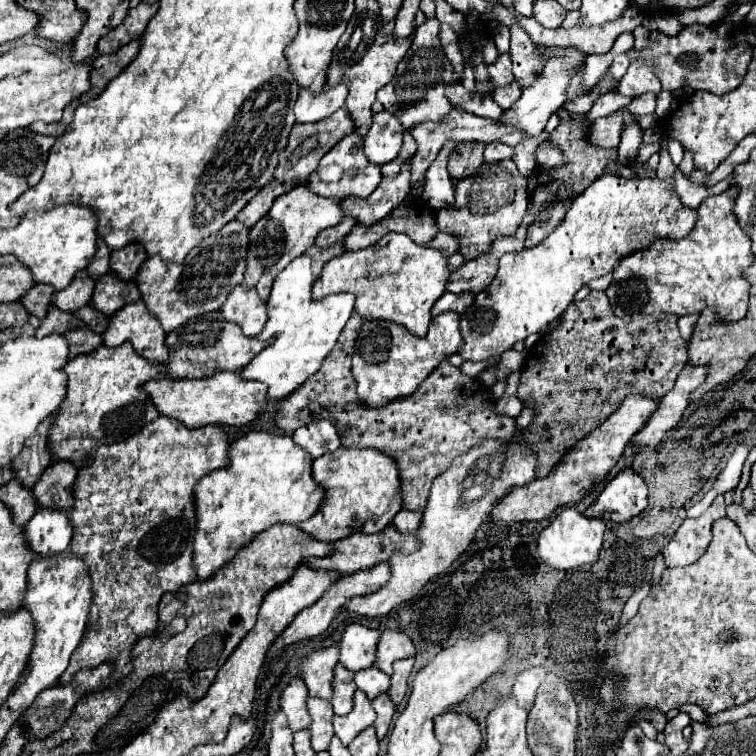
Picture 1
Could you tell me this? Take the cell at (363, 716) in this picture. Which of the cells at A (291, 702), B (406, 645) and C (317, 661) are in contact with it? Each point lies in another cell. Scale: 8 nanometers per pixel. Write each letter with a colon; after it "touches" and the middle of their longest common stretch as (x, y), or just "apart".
A: apart
B: apart
C: apart

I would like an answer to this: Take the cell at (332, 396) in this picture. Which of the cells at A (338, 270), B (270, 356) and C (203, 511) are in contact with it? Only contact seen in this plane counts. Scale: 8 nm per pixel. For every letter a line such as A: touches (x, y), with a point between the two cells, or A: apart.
A: touches (358, 314)
B: touches (323, 361)
C: touches (283, 433)

